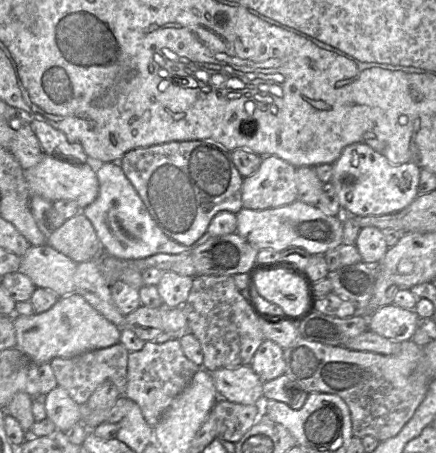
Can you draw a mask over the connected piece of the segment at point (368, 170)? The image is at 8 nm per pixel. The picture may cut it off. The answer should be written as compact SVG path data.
M353 143L333 163L332 184L343 215L379 216L398 213L419 195L420 167L409 162L393 165L386 157L364 143Z

